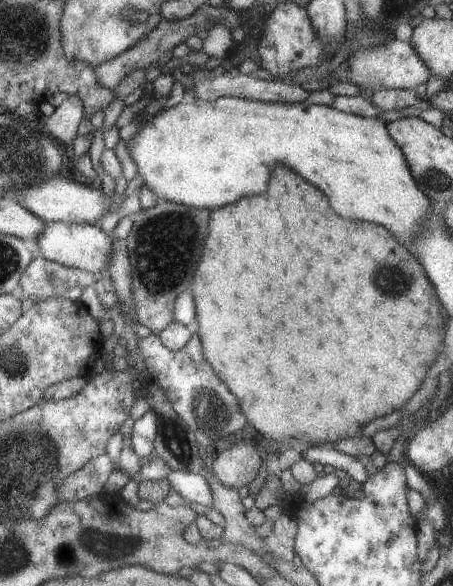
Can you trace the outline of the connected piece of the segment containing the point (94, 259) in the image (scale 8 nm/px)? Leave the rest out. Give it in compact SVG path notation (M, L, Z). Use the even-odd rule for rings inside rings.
M44 222L43 231L35 240L44 258L80 269L100 277L107 276L107 268L112 257L110 235L95 225L68 224L65 222Z

